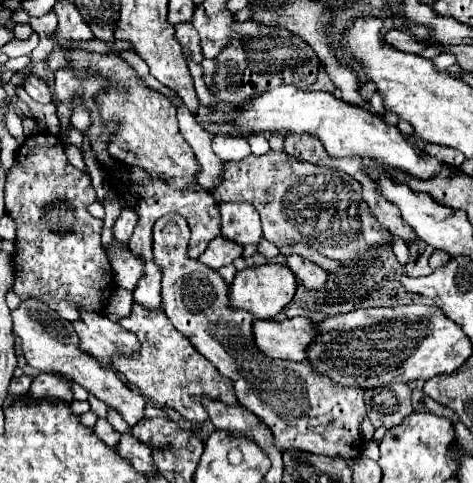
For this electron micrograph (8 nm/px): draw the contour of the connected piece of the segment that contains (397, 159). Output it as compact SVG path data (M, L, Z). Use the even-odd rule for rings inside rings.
M277 86L263 92L257 98L251 98L241 110L235 110L235 124L257 134L313 134L317 136L331 156L361 156L365 160L383 162L393 168L407 170L417 178L433 178L443 166L437 158L427 154L417 156L413 146L405 142L405 136L397 126L387 124L383 118L359 108L349 106L347 102L335 98L327 92L309 92L295 86Z

